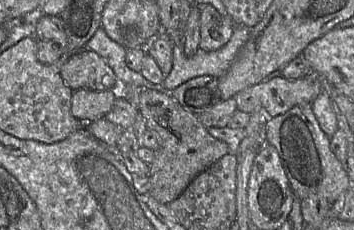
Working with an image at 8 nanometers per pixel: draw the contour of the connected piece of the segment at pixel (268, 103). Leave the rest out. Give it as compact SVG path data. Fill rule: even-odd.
M313 72L302 79L271 77L244 88L234 99L240 111L251 115L256 108L263 107L269 117L274 117L304 103L310 103L314 112L313 101L322 91L319 78Z

